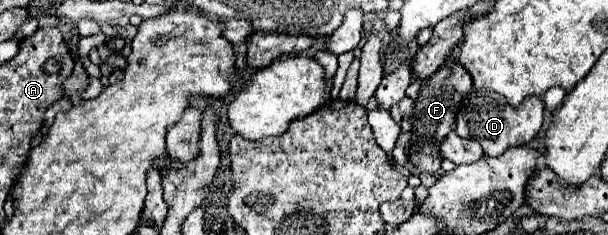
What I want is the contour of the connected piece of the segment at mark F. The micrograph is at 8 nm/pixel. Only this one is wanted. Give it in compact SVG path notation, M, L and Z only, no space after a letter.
M445 62L431 78L425 80L425 84L419 90L419 96L415 100L415 112L409 118L411 122L411 152L409 152L409 162L419 168L421 172L435 174L441 164L441 142L449 132L455 130L457 114L463 106L463 98L473 90L473 80L471 74L461 66L461 62Z

